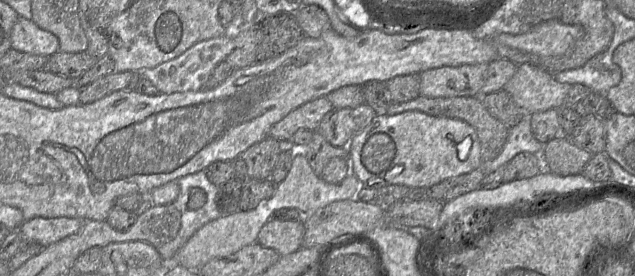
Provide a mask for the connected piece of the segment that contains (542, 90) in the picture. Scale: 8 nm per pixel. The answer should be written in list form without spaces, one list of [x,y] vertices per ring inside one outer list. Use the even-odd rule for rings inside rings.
[[[534,63],[517,67],[504,89],[515,103],[529,113],[560,108],[571,84],[557,81],[552,73]]]

